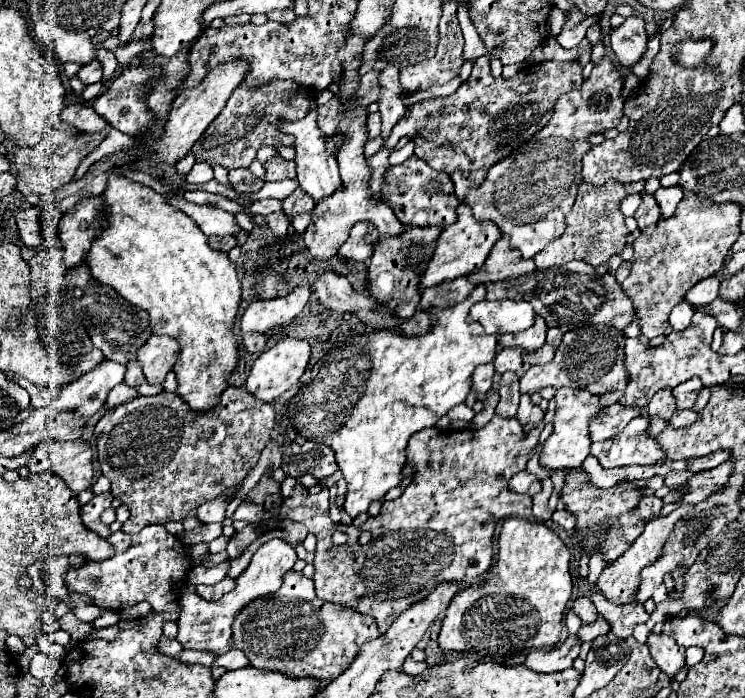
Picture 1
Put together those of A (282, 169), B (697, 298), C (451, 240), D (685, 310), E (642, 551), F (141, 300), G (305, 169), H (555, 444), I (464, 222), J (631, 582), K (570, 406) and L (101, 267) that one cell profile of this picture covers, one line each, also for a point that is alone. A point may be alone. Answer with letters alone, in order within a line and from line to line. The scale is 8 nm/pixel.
A
B
C I
D
E J
F L
G
H K

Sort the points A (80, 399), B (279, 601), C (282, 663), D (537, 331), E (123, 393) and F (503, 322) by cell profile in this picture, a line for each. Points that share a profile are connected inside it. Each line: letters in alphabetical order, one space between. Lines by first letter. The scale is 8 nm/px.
A
B C
D
E
F

